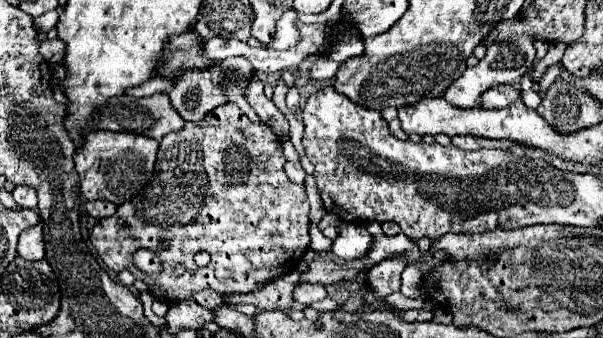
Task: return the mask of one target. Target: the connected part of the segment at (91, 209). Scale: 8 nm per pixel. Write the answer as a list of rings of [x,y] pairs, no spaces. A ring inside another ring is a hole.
[[[102,200],[88,201],[85,203],[84,207],[87,214],[96,219],[112,216],[115,214],[117,209],[117,206],[115,204]]]

